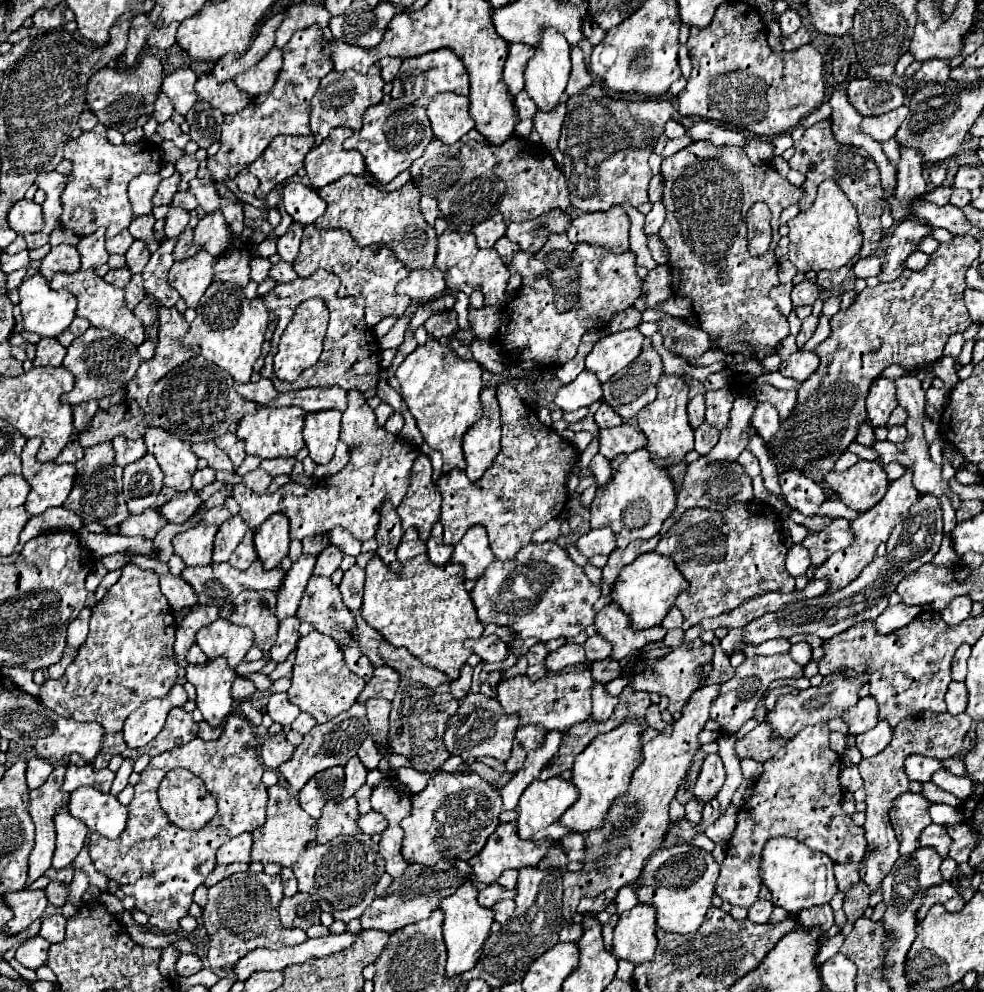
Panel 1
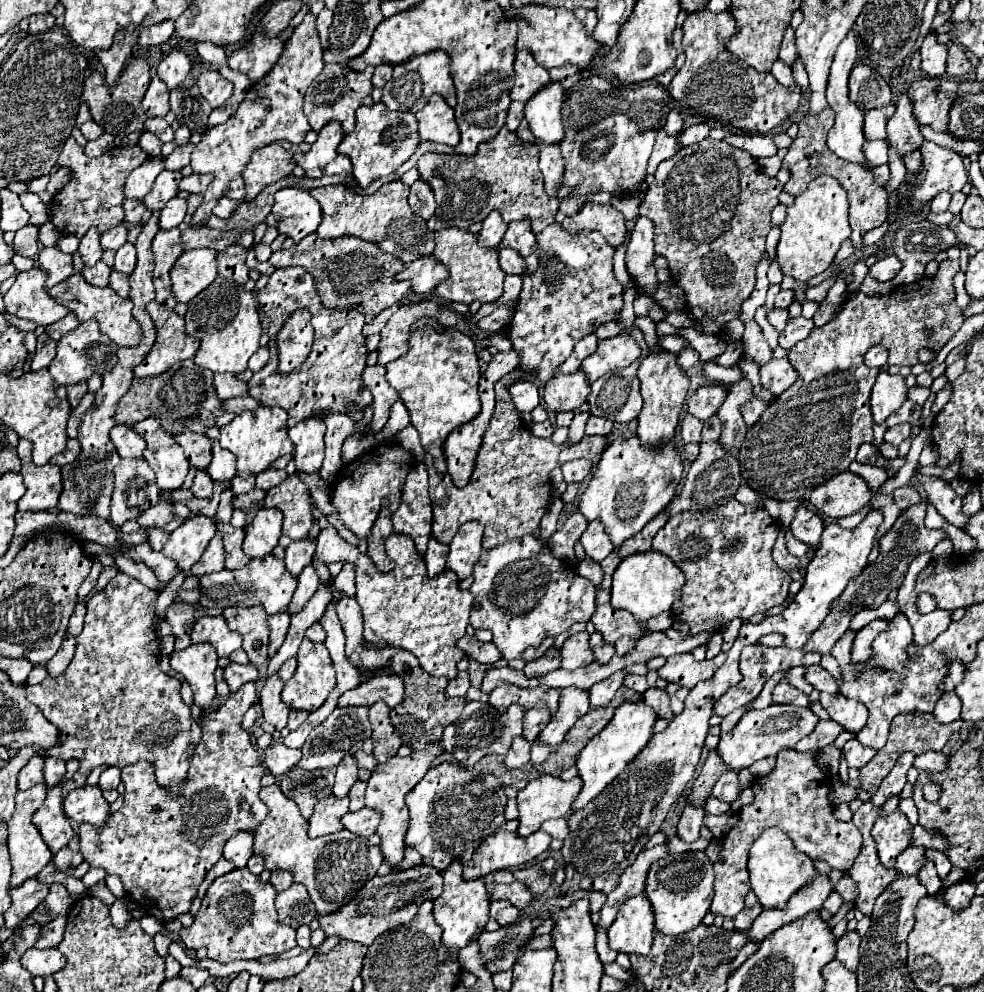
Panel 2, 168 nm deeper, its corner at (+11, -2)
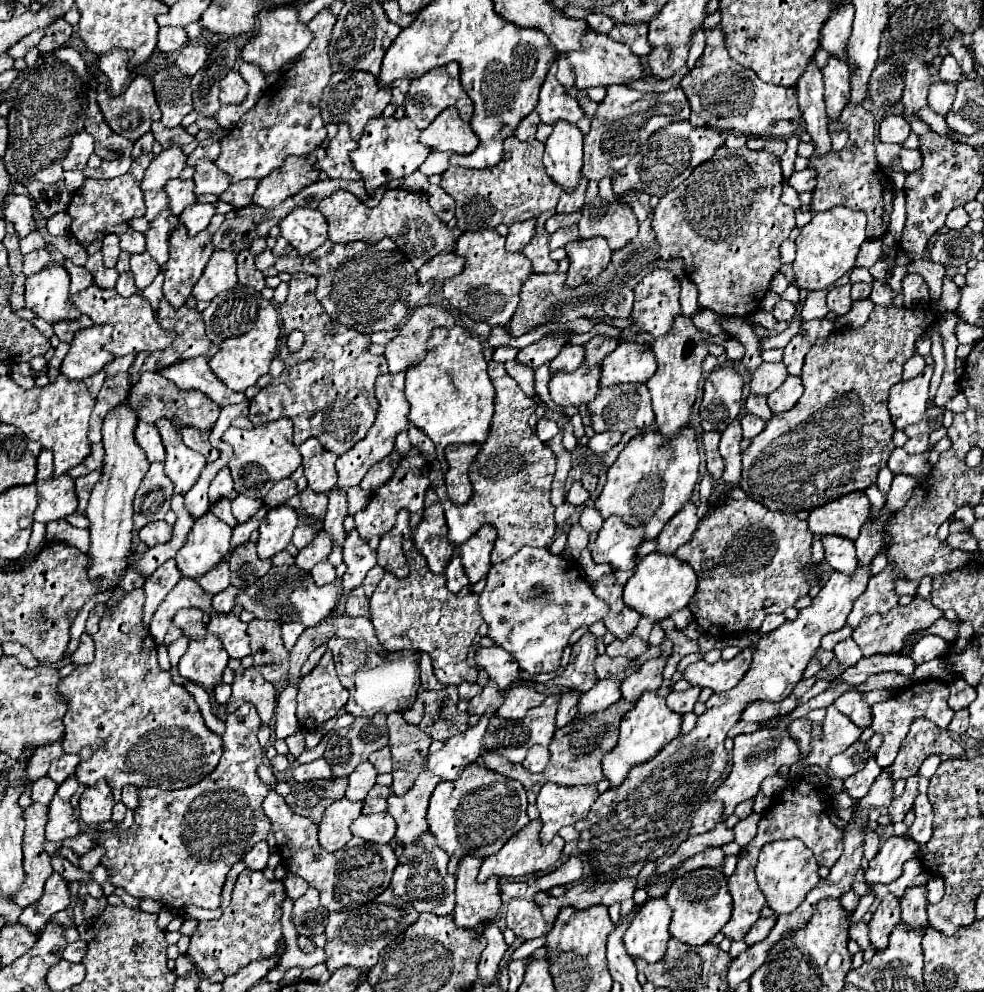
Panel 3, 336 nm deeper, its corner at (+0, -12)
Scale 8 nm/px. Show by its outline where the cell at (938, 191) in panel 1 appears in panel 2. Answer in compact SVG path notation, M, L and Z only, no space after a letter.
M941 192L937 198L933 198L933 202L931 202L931 212L933 212L933 214L947 212L949 202L951 202L951 194L949 194L949 192Z

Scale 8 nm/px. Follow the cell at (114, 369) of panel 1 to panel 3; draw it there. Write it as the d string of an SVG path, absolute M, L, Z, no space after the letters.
M108 324L80 330L72 340L66 358L62 360L60 372L70 380L84 380L104 370L114 360L114 354L104 350L110 336L112 326Z

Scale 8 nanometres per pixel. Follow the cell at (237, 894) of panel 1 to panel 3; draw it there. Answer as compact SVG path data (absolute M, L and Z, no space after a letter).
M244 870L232 892L232 902L224 908L222 916L214 922L200 922L198 930L190 938L188 954L192 962L210 976L214 970L222 970L226 976L236 974L240 968L248 966L252 960L264 960L278 952L282 940L280 926L280 906L284 900L284 886L274 880L268 882L262 872Z

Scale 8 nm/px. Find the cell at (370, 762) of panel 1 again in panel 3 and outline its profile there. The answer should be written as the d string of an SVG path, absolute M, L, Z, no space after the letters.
M388 746L382 748L382 750L378 750L378 752L374 752L368 760L372 762L372 766L376 768L378 774L392 770L392 758L390 758L390 748Z

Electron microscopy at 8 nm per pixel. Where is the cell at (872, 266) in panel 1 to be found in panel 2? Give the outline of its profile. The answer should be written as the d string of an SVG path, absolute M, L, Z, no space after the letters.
M889 254L885 260L879 260L869 268L869 276L877 278L881 282L889 282L889 280L893 280L893 276L897 276L899 270L901 270L901 260L897 260L897 256Z

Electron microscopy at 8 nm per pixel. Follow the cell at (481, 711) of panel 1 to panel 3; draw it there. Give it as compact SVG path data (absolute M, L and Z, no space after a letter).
M548 696L544 700L544 704L536 706L536 708L530 708L526 712L526 718L524 720L506 720L506 718L500 718L500 716L494 716L488 724L488 730L484 734L484 740L482 740L482 746L484 750L490 750L490 752L496 752L500 756L504 756L506 760L510 762L522 762L526 758L526 752L534 746L534 744L540 744L540 746L548 746L550 740L552 740L552 734L556 730L554 726L554 716L556 716L556 708L558 708L558 700L560 696Z

